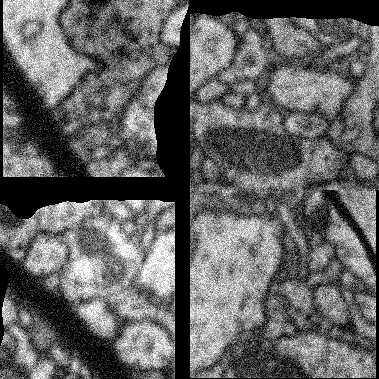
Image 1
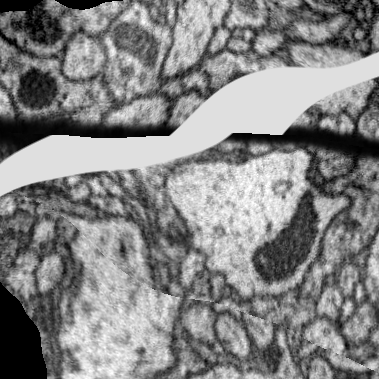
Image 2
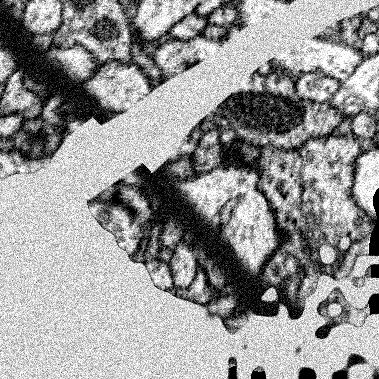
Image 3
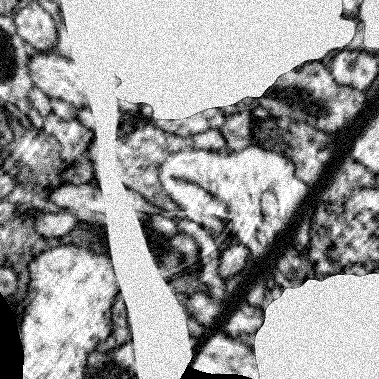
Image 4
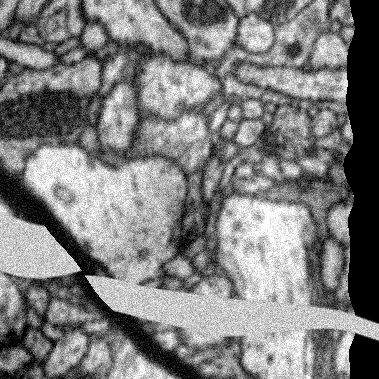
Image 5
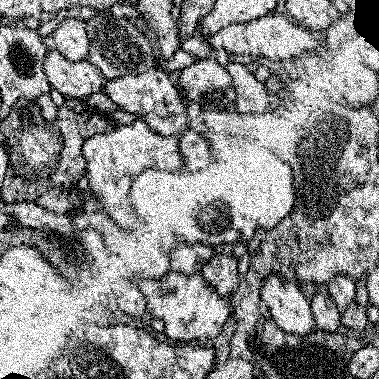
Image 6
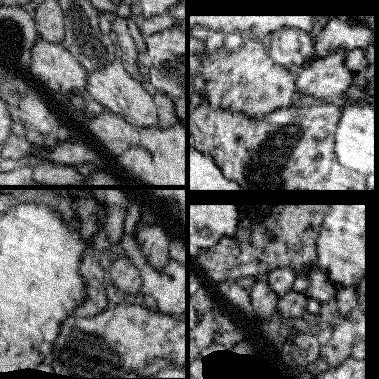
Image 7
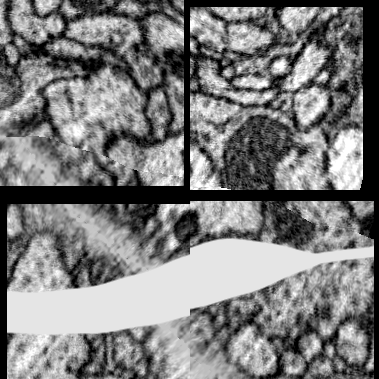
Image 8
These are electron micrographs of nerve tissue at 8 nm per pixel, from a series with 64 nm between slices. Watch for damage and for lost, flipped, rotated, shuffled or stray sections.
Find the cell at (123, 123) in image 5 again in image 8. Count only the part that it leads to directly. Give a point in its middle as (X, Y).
(114, 32)

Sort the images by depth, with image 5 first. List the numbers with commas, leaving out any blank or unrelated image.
5, 2, 1, 3, 4, 7, 6, 8

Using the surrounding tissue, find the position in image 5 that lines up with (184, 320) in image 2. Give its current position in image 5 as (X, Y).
(229, 287)

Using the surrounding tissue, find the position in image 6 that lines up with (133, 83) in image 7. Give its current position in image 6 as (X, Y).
(167, 90)

